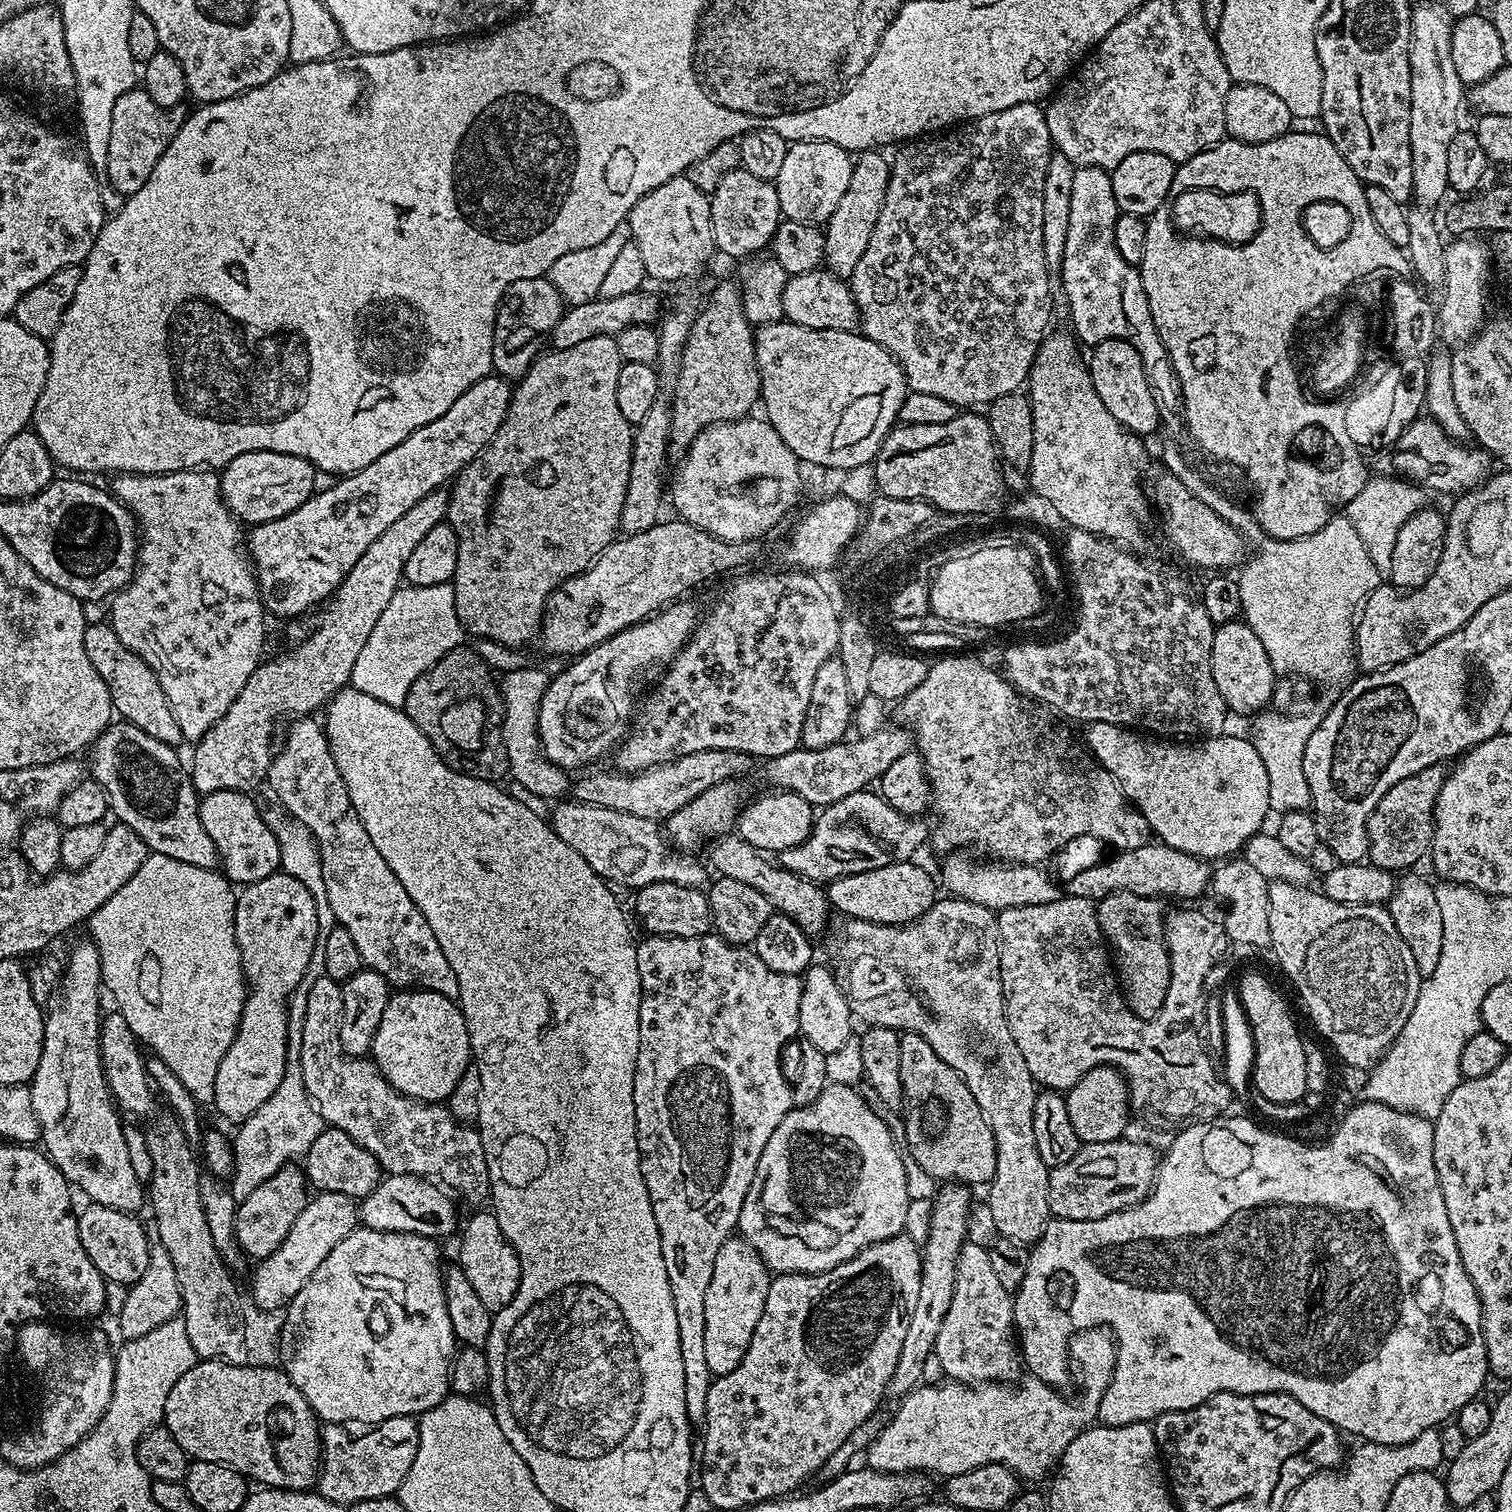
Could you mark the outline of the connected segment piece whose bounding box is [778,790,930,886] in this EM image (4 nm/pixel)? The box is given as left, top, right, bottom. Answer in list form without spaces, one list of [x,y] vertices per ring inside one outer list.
[[[879,791],[846,794],[846,798],[838,798],[838,802],[825,804],[819,809],[812,821],[812,835],[806,838],[804,844],[779,849],[778,864],[790,874],[804,876],[821,886],[850,874],[903,864],[911,861],[915,857],[912,855],[923,844],[929,843],[930,824],[926,821],[919,816],[903,816],[884,800]]]

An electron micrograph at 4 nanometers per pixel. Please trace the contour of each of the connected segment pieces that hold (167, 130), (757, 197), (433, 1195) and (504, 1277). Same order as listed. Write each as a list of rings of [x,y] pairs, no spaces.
[[[140,86],[131,88],[118,98],[118,102],[114,102],[113,113],[110,114],[106,170],[108,183],[115,192],[127,198],[142,190],[142,186],[146,186],[150,170],[154,170],[158,158],[162,158],[166,146],[170,146],[174,134],[178,134],[178,130],[185,122],[186,112],[182,109],[180,106],[171,110],[158,106],[158,102],[154,102],[154,98],[150,98],[150,94]]]
[[[735,168],[730,174],[726,174],[726,178],[722,178],[722,182],[718,182],[718,186],[710,193],[710,199],[712,205],[710,206],[710,222],[712,223],[712,237],[716,243],[715,251],[717,253],[725,252],[728,256],[752,256],[755,257],[757,254],[755,252],[760,252],[771,245],[774,234],[776,233],[776,228],[780,224],[782,219],[780,214],[780,203],[778,202],[778,194],[776,193],[776,185],[771,180],[763,180],[762,178],[754,178],[754,174],[750,174],[744,168]]]
[[[385,1175],[378,1182],[378,1186],[374,1186],[372,1193],[359,1201],[358,1220],[363,1227],[379,1232],[413,1232],[433,1238],[448,1236],[452,1231],[457,1231],[458,1222],[456,1226],[453,1197],[444,1195],[448,1194],[443,1187],[423,1176]]]
[[[491,1210],[474,1213],[465,1226],[463,1223],[459,1236],[460,1260],[458,1260],[458,1267],[466,1274],[470,1286],[474,1286],[474,1294],[478,1294],[482,1306],[486,1306],[489,1312],[494,1314],[499,1308],[506,1306],[518,1290],[520,1260],[508,1239],[502,1234],[496,1221],[496,1214]]]

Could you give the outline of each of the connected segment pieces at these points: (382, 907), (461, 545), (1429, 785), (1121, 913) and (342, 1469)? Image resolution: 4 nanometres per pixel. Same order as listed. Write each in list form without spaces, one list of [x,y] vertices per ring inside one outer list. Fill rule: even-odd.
[[[301,716],[289,724],[292,725],[288,728],[284,745],[282,740],[278,751],[273,755],[266,784],[267,787],[272,787],[273,794],[280,799],[283,811],[302,822],[302,826],[306,826],[306,830],[314,834],[322,862],[322,882],[326,882],[326,902],[330,902],[330,910],[334,910],[337,925],[345,928],[350,933],[350,938],[354,938],[354,946],[358,946],[363,967],[367,971],[382,974],[388,985],[400,990],[437,992],[459,1001],[458,978],[454,970],[450,970],[450,962],[446,962],[446,954],[442,954],[442,946],[438,946],[438,938],[434,938],[430,922],[422,918],[422,910],[414,906],[414,898],[410,898],[410,894],[406,894],[406,889],[402,887],[402,882],[394,878],[394,870],[386,866],[386,858],[382,858],[382,854],[374,850],[374,842],[370,842],[370,834],[366,834],[366,826],[362,826],[350,802],[350,794],[330,754],[321,721],[312,716]]]
[[[614,336],[586,338],[586,342],[578,342],[578,346],[546,352],[537,355],[528,371],[513,387],[512,401],[502,426],[496,431],[492,441],[454,477],[448,493],[446,520],[458,538],[458,566],[450,583],[454,590],[454,602],[460,625],[464,627],[469,637],[493,640],[495,644],[502,644],[505,648],[513,650],[523,649],[523,644],[528,644],[531,640],[533,643],[537,639],[544,619],[544,605],[547,604],[552,591],[564,580],[576,576],[579,572],[585,572],[596,561],[600,551],[612,543],[620,528],[622,502],[626,502],[626,482],[630,478],[632,461],[634,428],[626,422],[626,418],[622,418],[622,410],[618,410],[618,370],[622,361],[618,354],[616,338]]]
[[[1435,764],[1410,778],[1402,778],[1398,786],[1390,786],[1386,794],[1374,806],[1368,819],[1368,846],[1370,862],[1379,868],[1385,868],[1393,874],[1412,870],[1420,859],[1429,855],[1432,846],[1432,827],[1434,810],[1438,794],[1444,785],[1446,768],[1444,764]]]
[[[1111,892],[1096,904],[1096,914],[1101,932],[1111,951],[1114,953],[1114,968],[1118,973],[1118,983],[1124,1000],[1131,1012],[1140,1009],[1140,972],[1149,976],[1142,982],[1148,986],[1148,1012],[1154,1017],[1162,1009],[1171,982],[1171,958],[1165,944],[1166,909],[1155,896],[1139,896],[1129,892]]]
[[[395,1416],[371,1425],[352,1440],[348,1433],[351,1431],[345,1425],[325,1423],[320,1429],[320,1495],[341,1506],[370,1498],[396,1496],[406,1474],[410,1474],[410,1466],[414,1466],[419,1429],[420,1425],[413,1417]]]

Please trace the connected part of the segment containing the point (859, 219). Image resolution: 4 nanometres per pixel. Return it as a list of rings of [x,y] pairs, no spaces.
[[[869,150],[855,157],[850,174],[850,186],[846,186],[846,194],[838,202],[834,214],[830,214],[824,233],[824,264],[827,271],[841,278],[851,278],[854,266],[862,254],[866,254],[866,245],[870,242],[870,234],[874,234],[874,225],[878,222],[878,214],[882,214],[882,206],[886,198],[886,186],[890,182],[889,157],[880,150]]]

